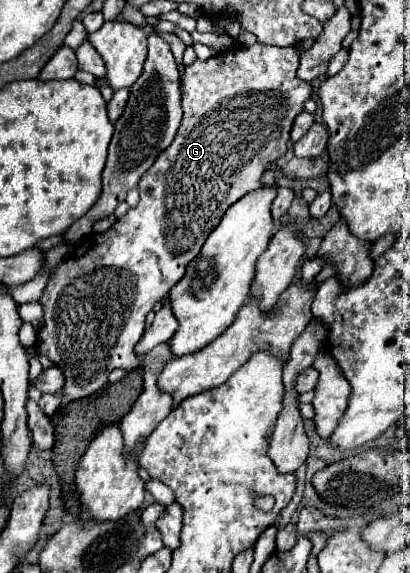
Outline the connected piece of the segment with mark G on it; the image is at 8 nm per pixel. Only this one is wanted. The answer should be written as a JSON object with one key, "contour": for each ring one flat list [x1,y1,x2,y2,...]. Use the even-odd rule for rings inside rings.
{"contour":[[252,44,252,46,236,46,236,48,230,48,226,52,220,52,208,60,196,60,194,64,190,64,184,74,182,74,182,86,184,86,184,96,182,96,182,110,184,110,184,118,182,118,182,124,178,128,178,134,172,142,170,148,166,148,160,158,154,162,152,170,148,174,142,176,140,180,140,202,136,208,130,208,122,218,116,220,116,224,106,230,104,234,92,234,84,240,84,252,82,252,82,244,78,244,72,254,68,256,68,260,64,260,60,266,54,268,52,272,52,278,40,298,40,304,44,308,44,324,38,332,38,340,36,340,36,350,44,356,48,356,66,376,66,384,62,388,62,394,64,394,64,400,80,400,80,398,86,398,94,392,98,392,106,380,108,380,108,374,114,370,114,368,124,368,124,370,134,370,140,366,140,358,134,354,134,346,136,342,140,340,142,332,144,332,144,320,146,320,146,314,154,308,156,302,160,302,174,284,178,284,184,276,184,270,188,266,188,262,192,258,198,256,202,244,206,242,206,238,210,236,210,232,218,226,218,222,222,220,224,212,236,202,240,200,244,194,256,190,262,186,262,174,266,172,266,166,276,162,280,156,284,156,286,148,288,148,288,142,290,142,290,130,292,130,292,124,294,124,294,118,304,112,304,102,312,96,312,86,304,80,300,80,296,76,296,70,298,70,298,64,300,64,300,56,302,56,302,50,298,44,292,44,292,46,266,46,266,44]]}

